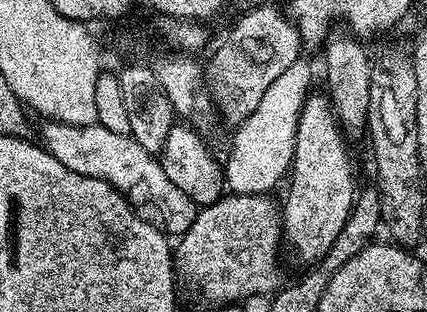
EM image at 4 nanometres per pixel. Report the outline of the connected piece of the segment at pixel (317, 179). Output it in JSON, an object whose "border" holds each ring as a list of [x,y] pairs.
{"border":[[[324,94],[309,95],[296,127],[296,145],[290,160],[290,199],[286,210],[279,213],[280,222],[274,232],[275,243],[270,246],[275,266],[283,277],[293,275],[292,252],[304,266],[311,266],[323,258],[334,238],[338,238],[342,226],[346,226],[358,188],[352,185],[352,156],[344,139],[345,133],[332,112],[332,101]]]}

